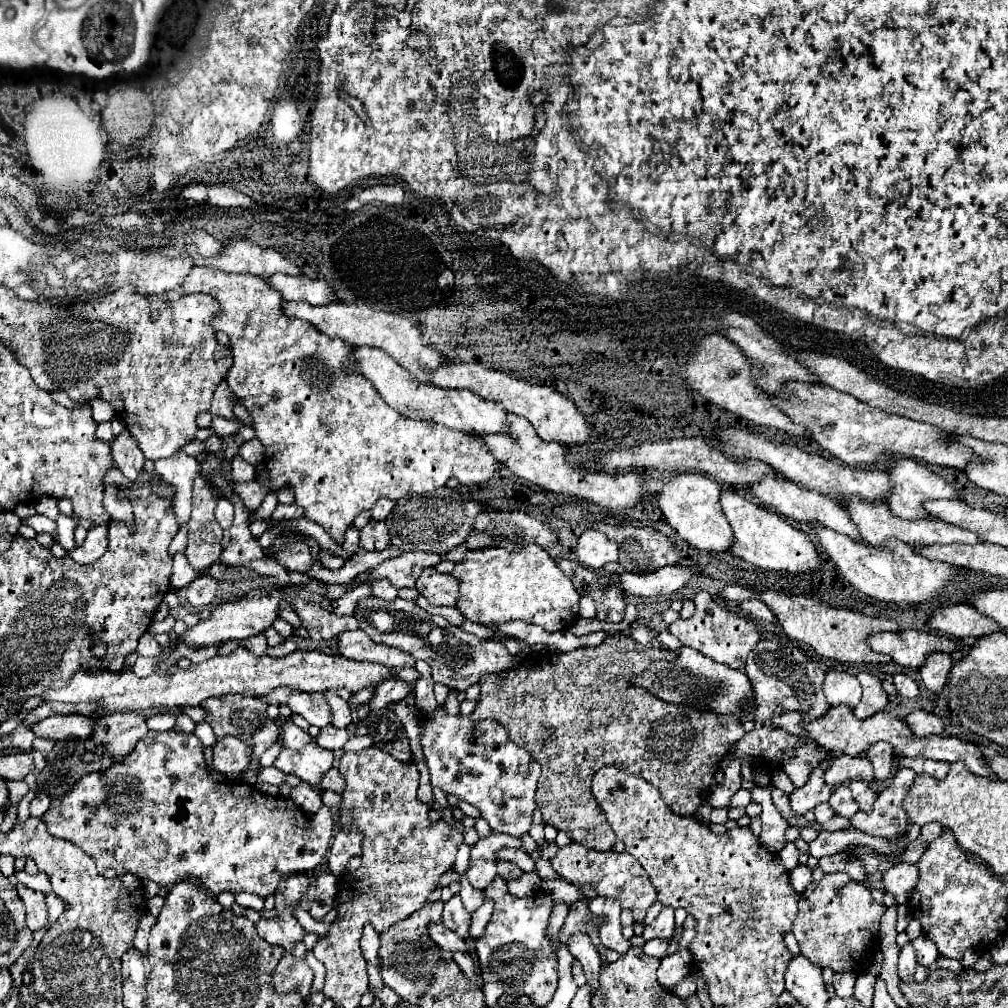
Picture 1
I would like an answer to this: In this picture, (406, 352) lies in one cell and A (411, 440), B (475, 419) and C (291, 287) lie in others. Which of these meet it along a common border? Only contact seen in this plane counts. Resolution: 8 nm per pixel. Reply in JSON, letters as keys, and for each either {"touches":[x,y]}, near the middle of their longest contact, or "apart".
{"A":{"touches":[314,325]},"B":{"touches":[386,353]},"C":{"touches":[307,301]}}

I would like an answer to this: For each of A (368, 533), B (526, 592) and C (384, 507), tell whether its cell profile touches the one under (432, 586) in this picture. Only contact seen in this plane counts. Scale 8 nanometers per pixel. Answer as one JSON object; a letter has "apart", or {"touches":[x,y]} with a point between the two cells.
{"A":"apart","B":{"touches":[458,587]},"C":"apart"}

